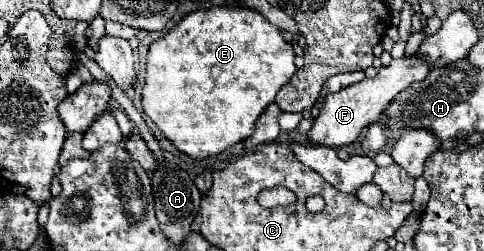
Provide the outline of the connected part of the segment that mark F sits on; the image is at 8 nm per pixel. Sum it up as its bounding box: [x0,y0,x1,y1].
[307,57,431,147]

